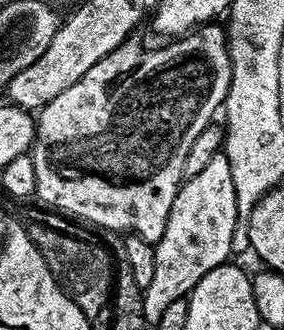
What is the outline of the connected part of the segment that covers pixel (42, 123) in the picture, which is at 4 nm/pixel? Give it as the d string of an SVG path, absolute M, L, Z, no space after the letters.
M204 25L196 30L172 38L164 47L156 51L143 51L139 55L139 47L134 41L122 43L117 49L113 49L93 69L89 69L65 93L57 93L53 101L49 101L38 112L35 125L35 141L30 150L30 155L37 169L37 185L35 195L43 203L51 207L60 207L67 215L76 215L87 223L96 223L107 231L123 231L132 235L140 235L147 243L154 244L165 233L165 221L169 217L169 209L173 205L173 197L179 192L183 179L183 166L185 157L193 145L197 133L205 129L212 122L211 119L223 106L223 100L227 98L229 81L231 80L231 62L227 52L227 33L222 26Z

